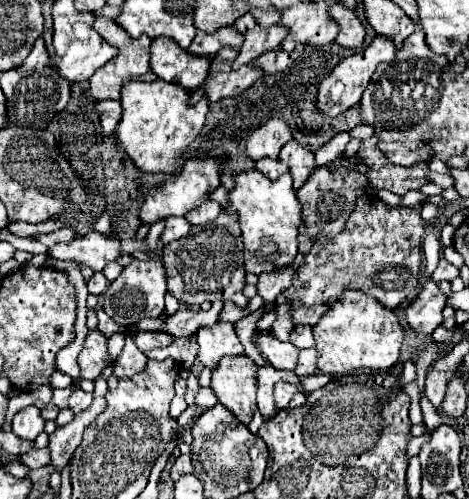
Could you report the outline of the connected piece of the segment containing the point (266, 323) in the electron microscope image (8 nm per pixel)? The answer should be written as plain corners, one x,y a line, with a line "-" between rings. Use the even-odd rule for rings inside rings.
269,311
269,312
265,313
264,316
257,323
257,326
254,331
253,343
255,344
257,350
259,351
260,354
262,354
262,353
261,353
261,351
258,347
258,343
257,343
258,334
262,331
269,330
270,326
273,324
275,319
276,319
275,312

